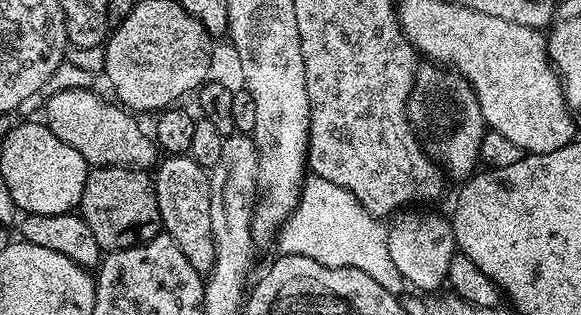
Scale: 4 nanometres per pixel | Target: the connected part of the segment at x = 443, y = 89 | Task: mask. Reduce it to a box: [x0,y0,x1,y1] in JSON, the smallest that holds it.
[408,63,486,178]

